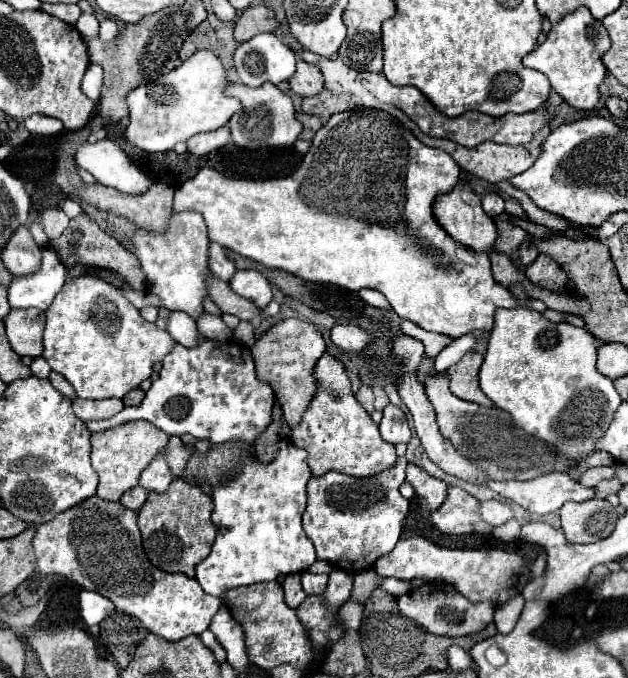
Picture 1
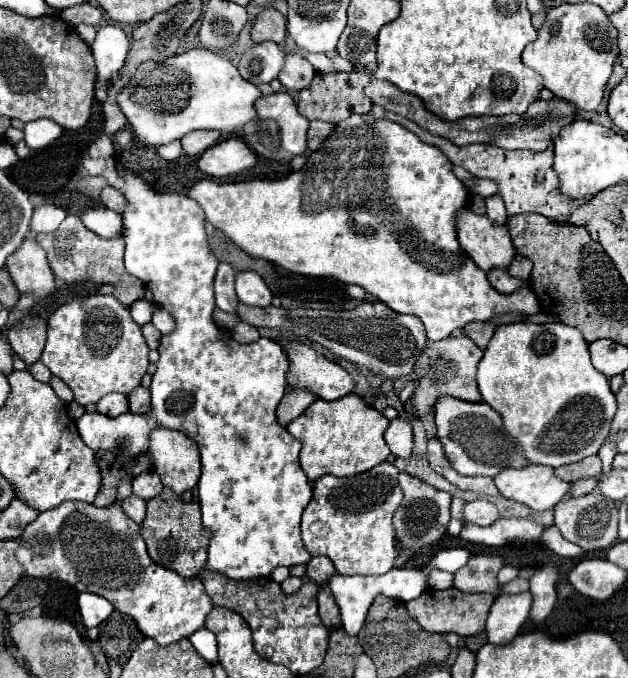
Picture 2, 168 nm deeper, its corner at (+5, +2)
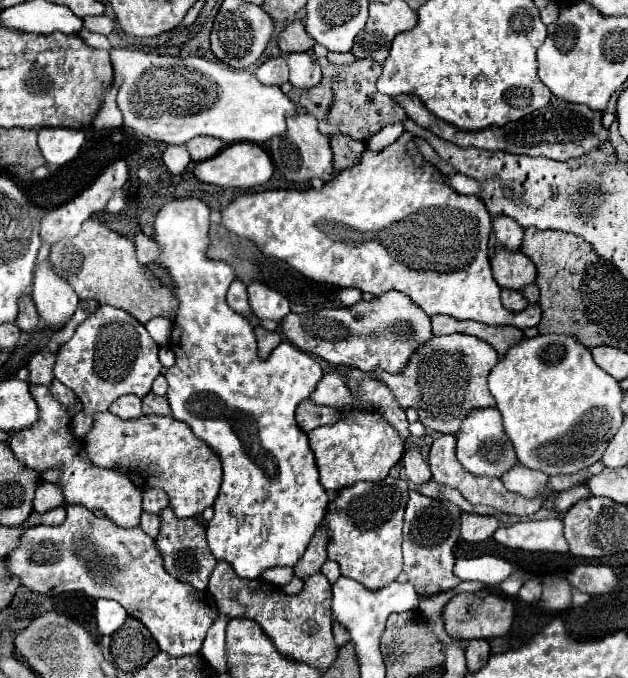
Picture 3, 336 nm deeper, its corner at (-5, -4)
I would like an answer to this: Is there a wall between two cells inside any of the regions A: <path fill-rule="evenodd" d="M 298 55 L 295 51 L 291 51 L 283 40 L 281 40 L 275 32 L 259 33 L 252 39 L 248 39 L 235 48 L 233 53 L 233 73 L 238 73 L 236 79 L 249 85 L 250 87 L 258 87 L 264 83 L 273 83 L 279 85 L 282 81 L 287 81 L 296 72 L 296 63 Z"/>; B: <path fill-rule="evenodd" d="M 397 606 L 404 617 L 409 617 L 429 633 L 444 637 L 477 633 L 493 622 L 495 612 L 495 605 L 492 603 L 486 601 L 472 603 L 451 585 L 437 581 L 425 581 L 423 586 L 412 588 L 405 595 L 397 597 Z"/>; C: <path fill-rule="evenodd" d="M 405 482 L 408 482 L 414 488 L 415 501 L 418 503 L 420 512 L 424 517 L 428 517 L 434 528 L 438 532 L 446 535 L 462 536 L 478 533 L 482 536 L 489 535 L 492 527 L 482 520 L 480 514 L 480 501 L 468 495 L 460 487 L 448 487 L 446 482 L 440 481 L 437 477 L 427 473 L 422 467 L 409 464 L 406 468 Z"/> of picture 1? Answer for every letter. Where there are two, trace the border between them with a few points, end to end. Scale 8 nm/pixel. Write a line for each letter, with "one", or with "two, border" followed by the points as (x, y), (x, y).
A: one
B: one
C: two, border (448, 487), (443, 500), (428, 513), (428, 516)

